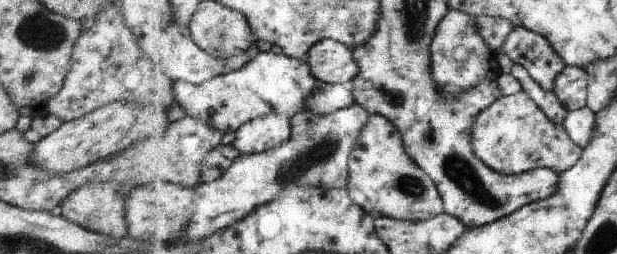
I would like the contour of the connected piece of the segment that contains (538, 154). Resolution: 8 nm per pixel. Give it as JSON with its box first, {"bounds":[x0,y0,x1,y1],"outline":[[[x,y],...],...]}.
{"bounds":[474,90,584,174],"outline":[[[525,90],[514,95],[503,95],[491,108],[483,110],[479,120],[475,122],[474,130],[475,154],[501,174],[523,174],[539,168],[553,168],[564,173],[577,166],[584,153],[584,147],[571,138],[567,127],[553,122],[539,103],[535,102],[535,98],[531,98],[531,94],[527,94]]]}

